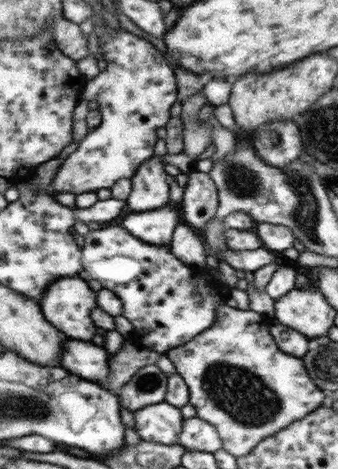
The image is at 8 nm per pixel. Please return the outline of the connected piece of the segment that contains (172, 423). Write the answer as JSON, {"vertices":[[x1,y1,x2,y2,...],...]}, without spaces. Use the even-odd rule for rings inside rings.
{"vertices":[[165,401,135,412,134,428,143,441,179,445,179,434,183,432,185,420,178,406]]}

